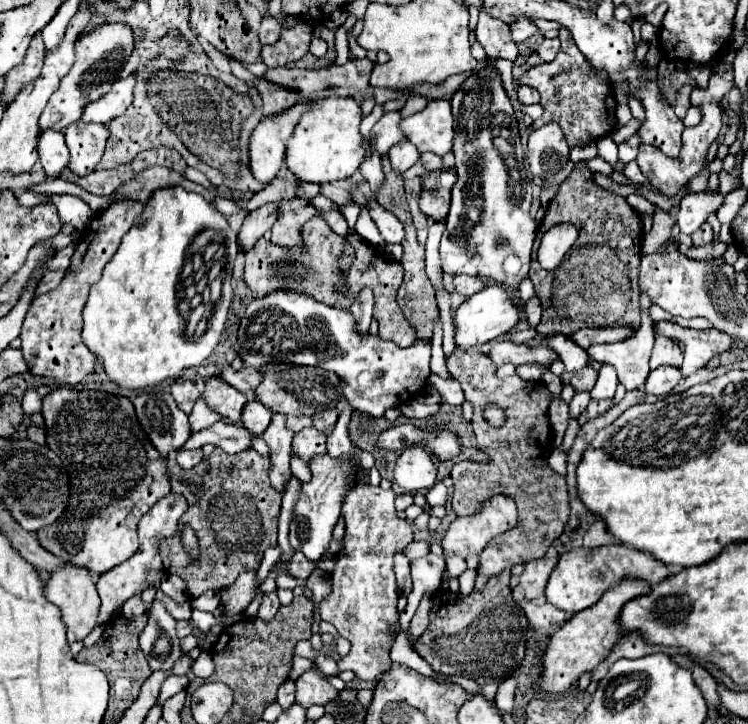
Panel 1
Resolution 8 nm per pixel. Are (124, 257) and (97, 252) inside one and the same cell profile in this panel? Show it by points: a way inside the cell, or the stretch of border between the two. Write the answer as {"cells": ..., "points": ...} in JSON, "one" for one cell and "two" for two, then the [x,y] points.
{"cells":"two","points":[[90,291],[102,278],[106,263],[114,256],[122,242],[123,236],[128,233],[136,220]]}

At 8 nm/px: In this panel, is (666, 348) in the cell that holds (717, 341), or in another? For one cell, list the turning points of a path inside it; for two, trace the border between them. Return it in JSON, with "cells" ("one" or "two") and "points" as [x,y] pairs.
{"cells":"two","points":[[679,344],[683,346],[684,356],[683,366],[681,368]]}

